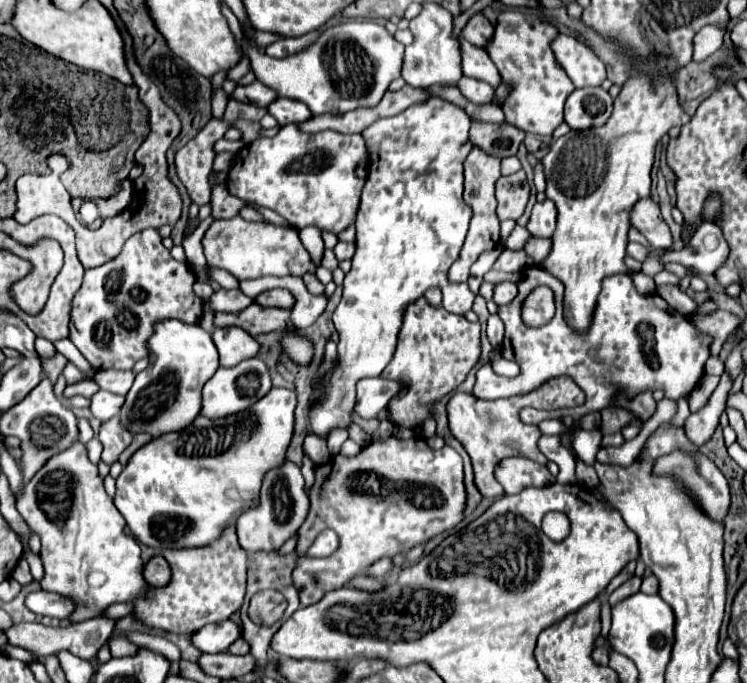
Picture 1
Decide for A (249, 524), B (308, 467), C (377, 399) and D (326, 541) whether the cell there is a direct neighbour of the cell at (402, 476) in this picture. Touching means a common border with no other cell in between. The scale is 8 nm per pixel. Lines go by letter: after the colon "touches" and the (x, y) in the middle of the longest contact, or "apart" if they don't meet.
A: touches (306, 514)
B: touches (313, 480)
C: apart
D: touches (316, 538)

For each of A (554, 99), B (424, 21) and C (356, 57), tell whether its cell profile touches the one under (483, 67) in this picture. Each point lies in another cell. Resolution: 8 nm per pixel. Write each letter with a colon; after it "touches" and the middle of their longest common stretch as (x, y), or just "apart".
A: touches (494, 64)
B: touches (461, 57)
C: apart

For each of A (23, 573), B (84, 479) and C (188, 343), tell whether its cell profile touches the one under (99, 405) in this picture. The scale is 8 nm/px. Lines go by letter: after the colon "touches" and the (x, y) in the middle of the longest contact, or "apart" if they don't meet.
A: apart
B: apart
C: touches (122, 405)

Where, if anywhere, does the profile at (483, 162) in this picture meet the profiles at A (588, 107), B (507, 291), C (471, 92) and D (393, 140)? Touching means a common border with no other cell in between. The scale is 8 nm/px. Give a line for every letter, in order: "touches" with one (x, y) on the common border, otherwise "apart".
A: apart
B: apart
C: apart
D: touches (468, 224)

